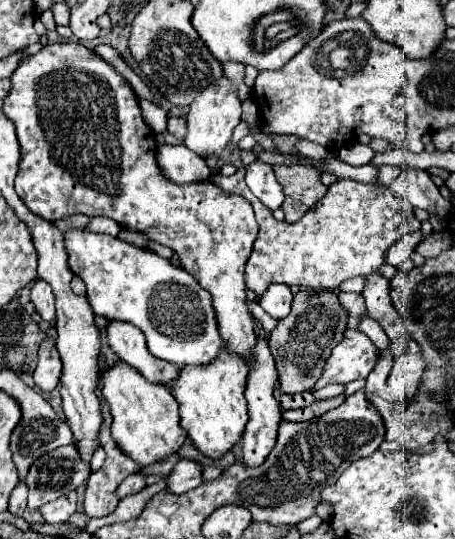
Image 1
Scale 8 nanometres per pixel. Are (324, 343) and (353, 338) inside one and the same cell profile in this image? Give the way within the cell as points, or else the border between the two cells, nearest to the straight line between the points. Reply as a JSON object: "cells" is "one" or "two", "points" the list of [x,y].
{"cells":"two","points":[[314,390],[317,381],[322,377],[325,362],[332,354],[334,347],[342,341],[343,334],[347,328]]}

